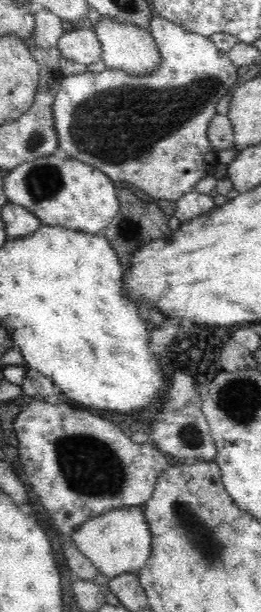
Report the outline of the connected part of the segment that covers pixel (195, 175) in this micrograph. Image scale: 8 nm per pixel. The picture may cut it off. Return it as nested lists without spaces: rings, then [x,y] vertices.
[[[153,16],[153,18],[151,18],[150,32],[155,39],[155,43],[157,43],[157,47],[159,47],[159,53],[161,53],[161,64],[159,64],[159,68],[153,70],[151,74],[147,74],[147,76],[135,76],[124,70],[106,68],[100,73],[86,71],[63,78],[59,90],[54,96],[55,104],[53,104],[55,128],[57,128],[57,136],[59,136],[59,148],[56,154],[80,160],[85,164],[91,164],[91,167],[101,168],[101,172],[109,176],[112,182],[121,181],[133,184],[137,186],[137,188],[141,188],[141,190],[151,198],[177,202],[181,196],[185,196],[187,192],[194,190],[197,182],[204,178],[214,176],[215,165],[219,164],[219,161],[217,159],[217,151],[213,149],[209,141],[208,131],[213,118],[217,115],[216,108],[217,104],[219,104],[219,100],[221,100],[221,98],[231,90],[231,86],[237,82],[238,67],[231,62],[227,52],[221,51],[219,48],[215,47],[209,37],[187,32],[187,29],[183,29],[183,27],[164,19],[163,16]]]

